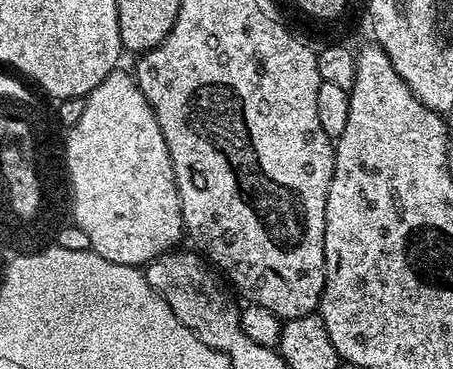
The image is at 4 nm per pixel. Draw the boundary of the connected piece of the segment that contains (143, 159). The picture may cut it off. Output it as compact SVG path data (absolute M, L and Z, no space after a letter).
M122 71L107 74L104 82L100 82L100 86L96 86L85 97L84 114L80 114L80 122L69 129L67 136L70 137L64 140L64 146L70 150L70 168L74 180L73 223L84 230L84 234L88 234L91 252L108 262L137 268L171 251L177 245L174 243L183 239L184 229L164 134L160 134L156 114L133 75L129 71Z

